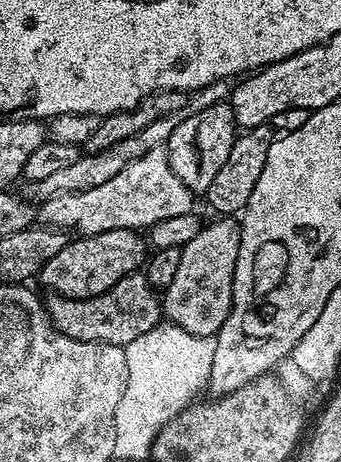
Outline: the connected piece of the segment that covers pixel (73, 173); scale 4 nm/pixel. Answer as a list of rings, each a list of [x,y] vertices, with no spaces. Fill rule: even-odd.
[[[181,114],[163,116],[163,120],[155,120],[155,124],[147,124],[147,128],[143,128],[143,132],[135,132],[135,136],[127,136],[127,140],[119,140],[119,144],[115,144],[103,152],[82,153],[81,158],[75,160],[75,164],[70,164],[60,172],[53,173],[47,180],[32,183],[28,187],[30,194],[28,197],[33,200],[44,200],[54,198],[56,194],[74,194],[75,192],[87,192],[87,188],[99,188],[99,184],[104,184],[105,181],[111,180],[111,176],[123,172],[123,168],[127,168],[127,164],[131,164],[131,160],[139,160],[139,156],[147,156],[147,152],[151,152],[151,148],[165,146],[171,132],[175,132],[175,128],[181,120]]]

